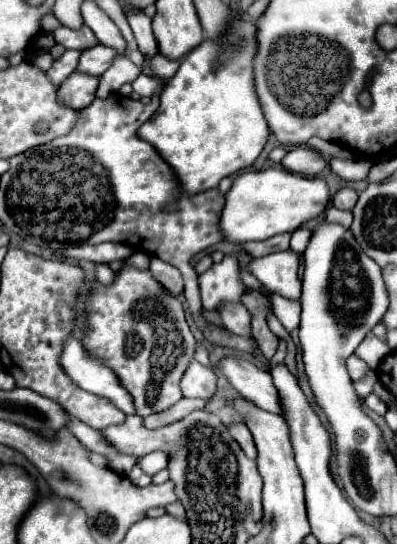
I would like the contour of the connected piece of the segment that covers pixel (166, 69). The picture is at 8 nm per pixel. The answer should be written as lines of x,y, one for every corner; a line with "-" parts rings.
155,55
155,57
151,59
151,67
153,67
153,71
157,71
157,75
163,77
163,79
171,79
171,77
177,73
179,63
181,63
181,61
163,59
163,55

